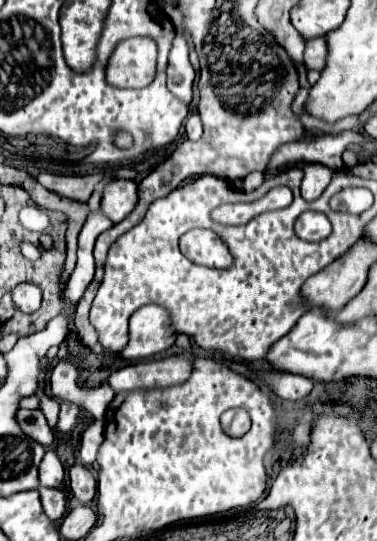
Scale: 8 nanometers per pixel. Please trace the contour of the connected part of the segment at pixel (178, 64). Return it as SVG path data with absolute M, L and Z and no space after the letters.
M175 27L175 37L167 65L167 87L181 101L189 103L193 99L193 91L191 91L193 79L195 79L195 69L187 57L185 33L181 31L181 27Z

